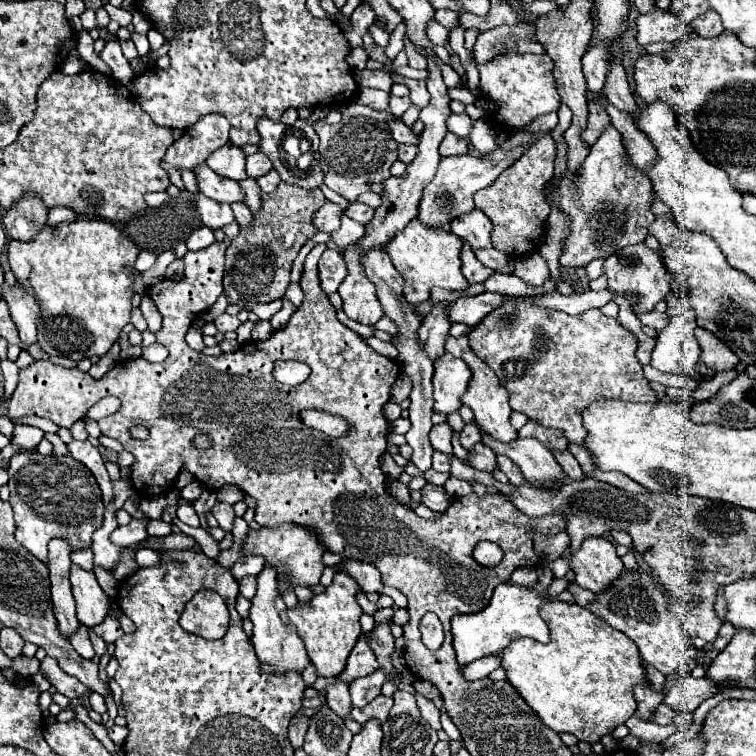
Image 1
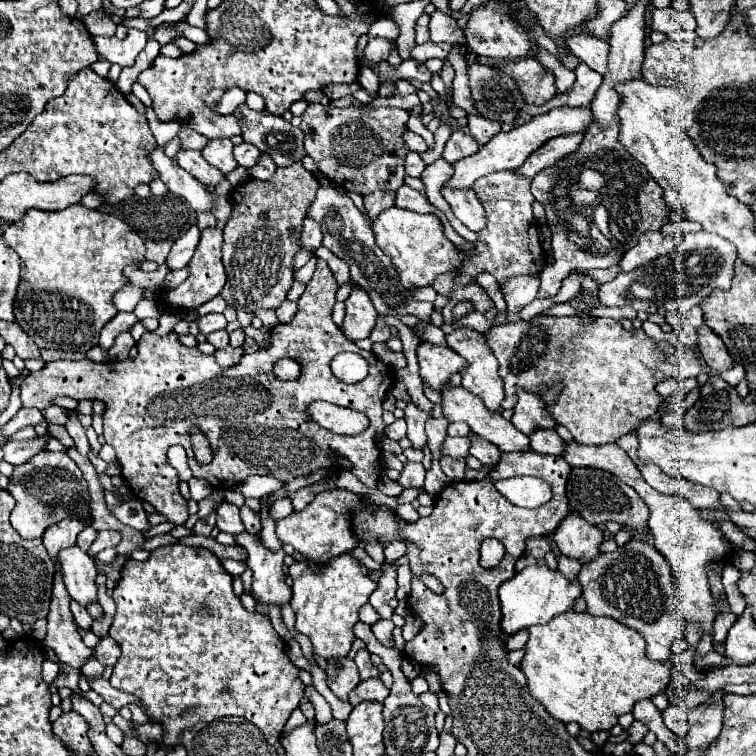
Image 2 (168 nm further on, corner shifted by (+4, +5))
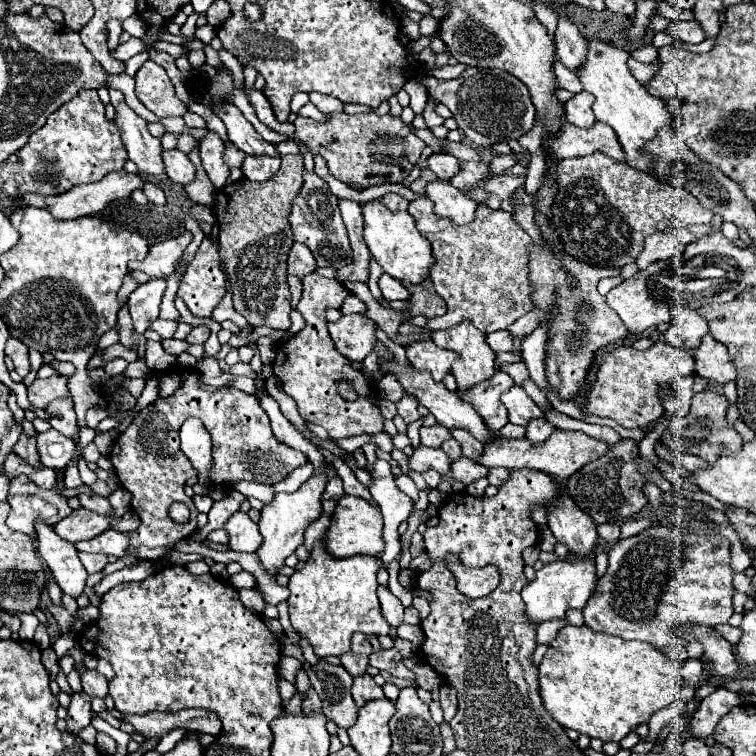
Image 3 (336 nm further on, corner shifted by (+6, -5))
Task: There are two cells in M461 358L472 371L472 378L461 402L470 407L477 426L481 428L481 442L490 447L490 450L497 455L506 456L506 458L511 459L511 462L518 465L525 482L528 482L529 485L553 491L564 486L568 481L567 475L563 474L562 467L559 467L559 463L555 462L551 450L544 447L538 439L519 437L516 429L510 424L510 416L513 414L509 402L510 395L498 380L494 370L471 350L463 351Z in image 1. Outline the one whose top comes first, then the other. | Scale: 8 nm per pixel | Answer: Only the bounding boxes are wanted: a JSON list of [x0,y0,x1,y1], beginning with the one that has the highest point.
[[461,351,518,441],[481,431,567,490]]

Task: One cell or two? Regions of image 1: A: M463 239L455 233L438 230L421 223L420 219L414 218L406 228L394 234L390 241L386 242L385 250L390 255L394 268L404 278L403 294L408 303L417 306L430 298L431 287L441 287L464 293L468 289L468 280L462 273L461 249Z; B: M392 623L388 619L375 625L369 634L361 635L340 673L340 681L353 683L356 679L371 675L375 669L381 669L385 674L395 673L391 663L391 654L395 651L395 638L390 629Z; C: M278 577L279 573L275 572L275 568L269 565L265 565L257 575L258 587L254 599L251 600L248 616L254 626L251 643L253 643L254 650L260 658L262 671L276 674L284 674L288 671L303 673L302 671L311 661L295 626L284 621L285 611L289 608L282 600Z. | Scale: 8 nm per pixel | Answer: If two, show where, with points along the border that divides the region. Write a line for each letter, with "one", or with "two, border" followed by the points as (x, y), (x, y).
A: one
B: two, border (367, 634), (366, 642), (375, 656), (379, 668)
C: one

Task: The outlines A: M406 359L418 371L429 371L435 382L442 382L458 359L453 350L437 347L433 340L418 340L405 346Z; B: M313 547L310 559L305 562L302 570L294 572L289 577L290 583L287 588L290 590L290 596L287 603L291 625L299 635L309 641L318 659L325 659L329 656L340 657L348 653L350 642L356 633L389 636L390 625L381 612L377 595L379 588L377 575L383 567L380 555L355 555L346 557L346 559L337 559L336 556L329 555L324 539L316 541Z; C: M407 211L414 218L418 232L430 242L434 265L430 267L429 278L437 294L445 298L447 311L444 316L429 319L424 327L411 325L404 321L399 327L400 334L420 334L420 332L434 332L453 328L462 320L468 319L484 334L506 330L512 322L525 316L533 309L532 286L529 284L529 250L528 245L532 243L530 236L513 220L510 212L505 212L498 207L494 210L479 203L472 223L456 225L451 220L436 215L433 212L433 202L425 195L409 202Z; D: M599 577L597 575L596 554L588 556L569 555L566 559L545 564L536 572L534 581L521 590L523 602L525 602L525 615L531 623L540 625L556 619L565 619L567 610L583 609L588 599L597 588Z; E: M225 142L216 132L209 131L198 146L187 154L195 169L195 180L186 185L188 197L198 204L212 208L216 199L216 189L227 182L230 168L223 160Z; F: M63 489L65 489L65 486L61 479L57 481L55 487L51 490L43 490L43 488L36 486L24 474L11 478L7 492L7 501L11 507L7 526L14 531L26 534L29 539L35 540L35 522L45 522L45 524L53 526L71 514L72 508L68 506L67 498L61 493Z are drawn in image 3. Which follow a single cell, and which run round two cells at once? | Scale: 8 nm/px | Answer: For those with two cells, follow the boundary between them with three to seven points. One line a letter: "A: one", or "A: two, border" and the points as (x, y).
A: one
B: one
C: one
D: one
E: two, border (198, 146), (201, 165), (215, 189)
F: one

